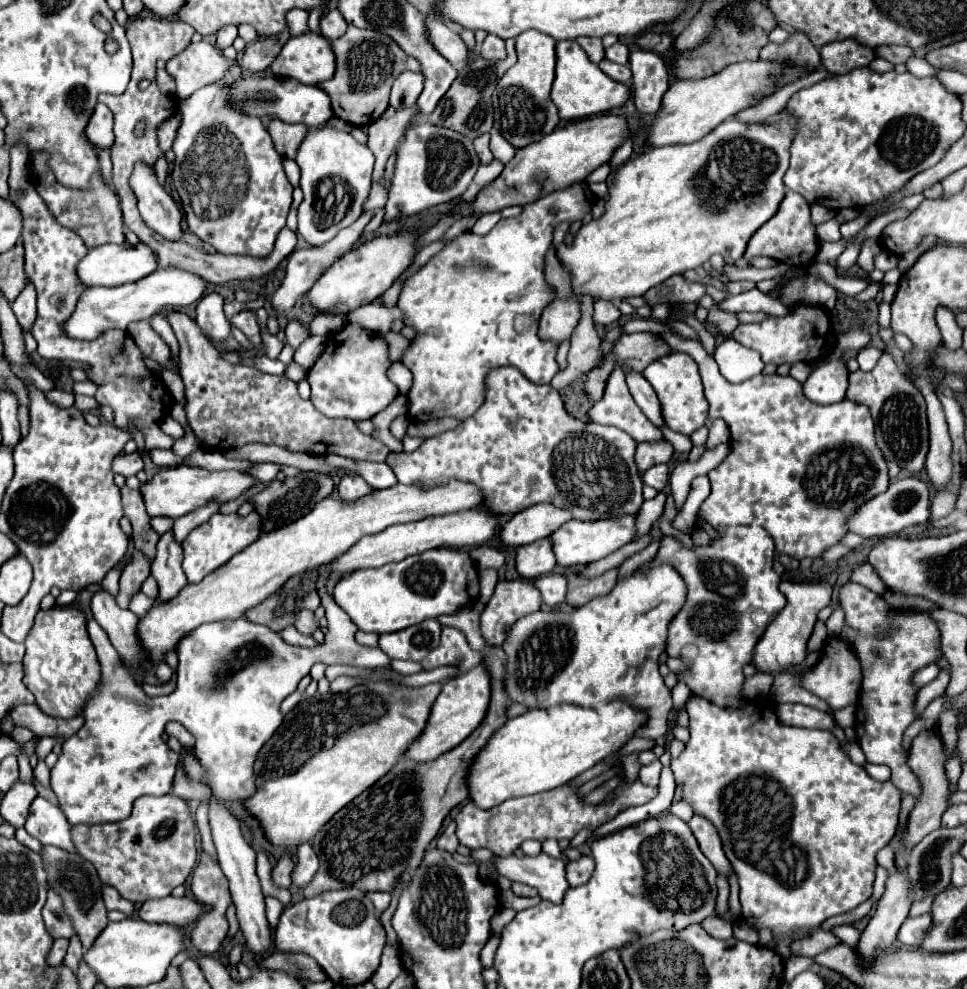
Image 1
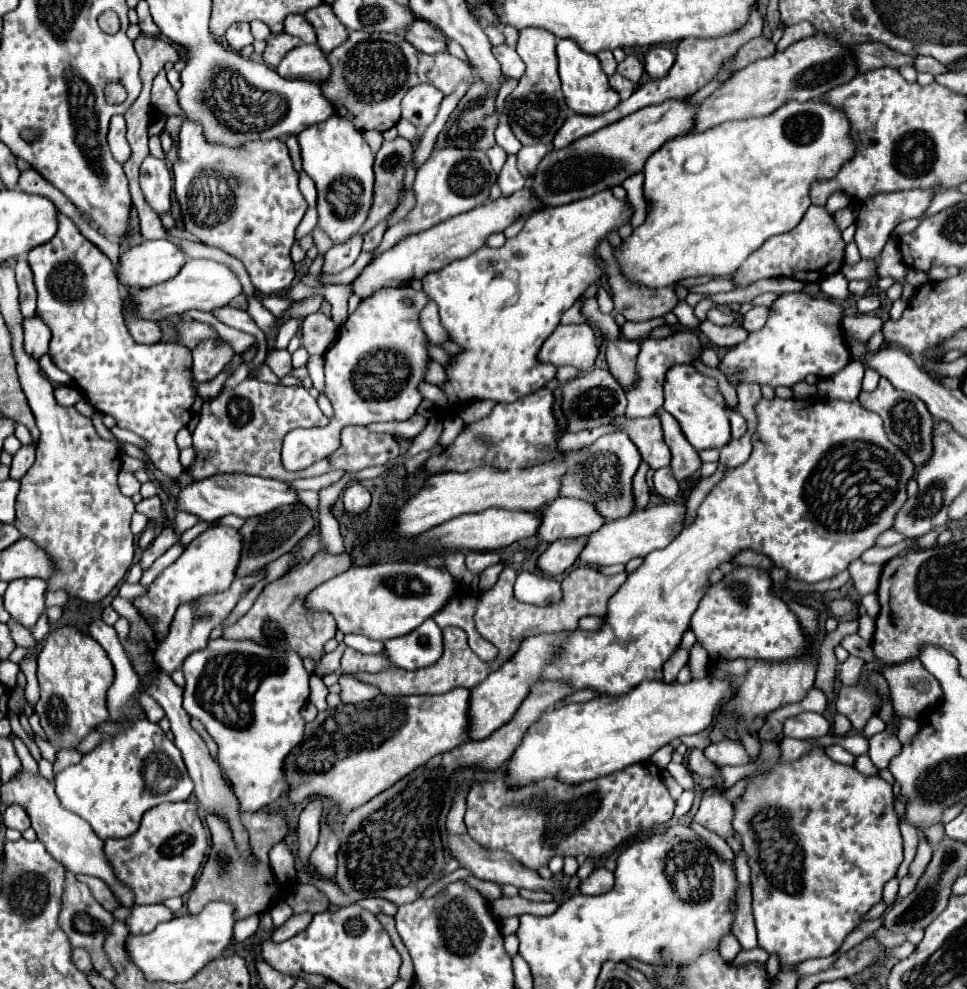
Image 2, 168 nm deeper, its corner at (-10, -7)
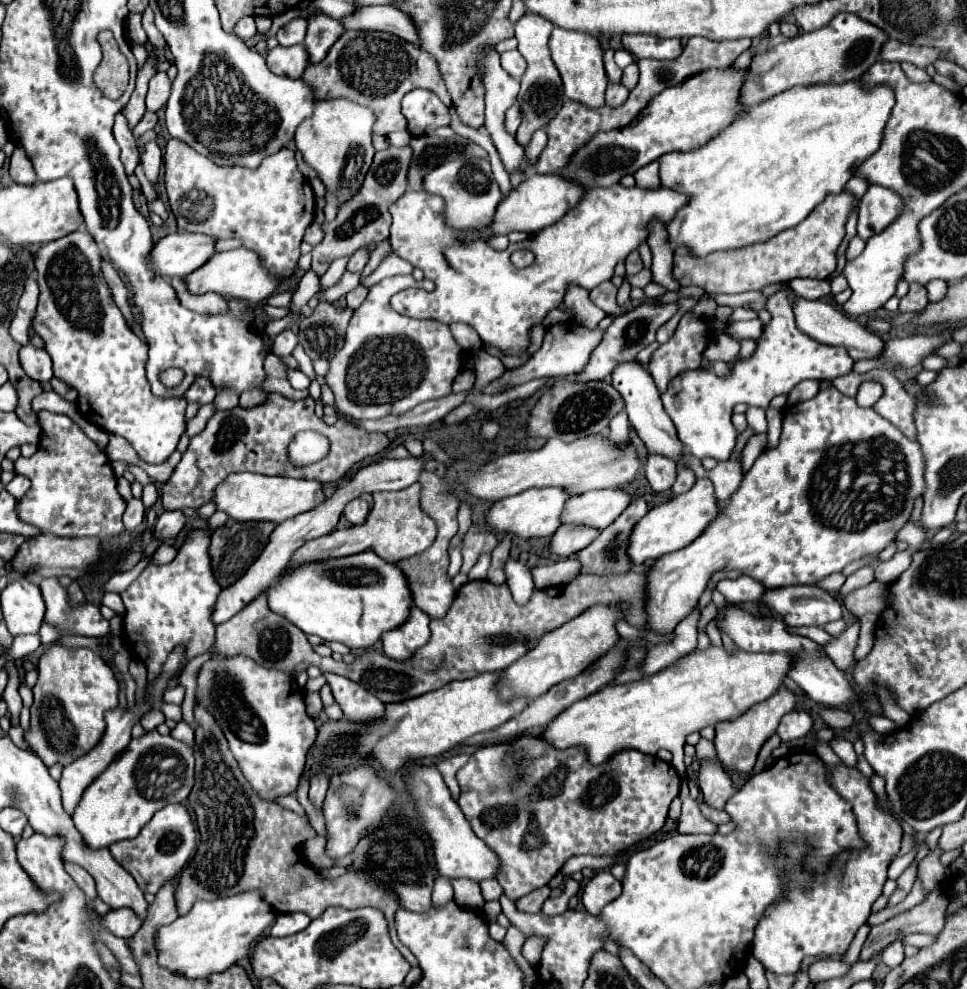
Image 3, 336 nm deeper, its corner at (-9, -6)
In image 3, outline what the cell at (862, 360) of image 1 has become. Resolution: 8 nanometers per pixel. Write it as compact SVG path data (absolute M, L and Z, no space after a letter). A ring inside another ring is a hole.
M863 382L857 392L857 404L859 406L873 406L883 396L883 386L875 382Z

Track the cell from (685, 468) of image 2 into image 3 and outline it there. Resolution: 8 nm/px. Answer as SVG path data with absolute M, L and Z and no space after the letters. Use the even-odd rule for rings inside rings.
M681 468L681 470L677 472L675 484L671 486L671 492L673 492L673 496L679 496L679 494L691 490L693 484L695 484L695 474L693 474L689 468Z

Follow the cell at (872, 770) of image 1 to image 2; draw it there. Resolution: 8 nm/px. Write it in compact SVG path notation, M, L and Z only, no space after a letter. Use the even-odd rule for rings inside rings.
M860 755L860 757L856 757L854 767L856 767L860 773L864 773L864 775L878 775L878 769L876 769L876 765L870 761L868 755Z

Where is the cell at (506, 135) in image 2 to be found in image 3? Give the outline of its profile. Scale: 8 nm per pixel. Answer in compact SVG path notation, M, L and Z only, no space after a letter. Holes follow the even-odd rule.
M513 104L513 106L507 110L507 130L509 130L511 134L515 134L515 130L519 128L519 124L521 124L521 110L519 110L517 104Z

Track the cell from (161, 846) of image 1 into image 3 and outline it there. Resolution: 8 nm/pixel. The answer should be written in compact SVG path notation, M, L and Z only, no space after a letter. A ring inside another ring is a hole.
M169 804L155 812L151 822L139 832L137 838L117 842L109 846L109 850L113 858L135 878L143 892L155 894L169 878L175 878L183 870L198 844L199 834L187 808L181 804Z

